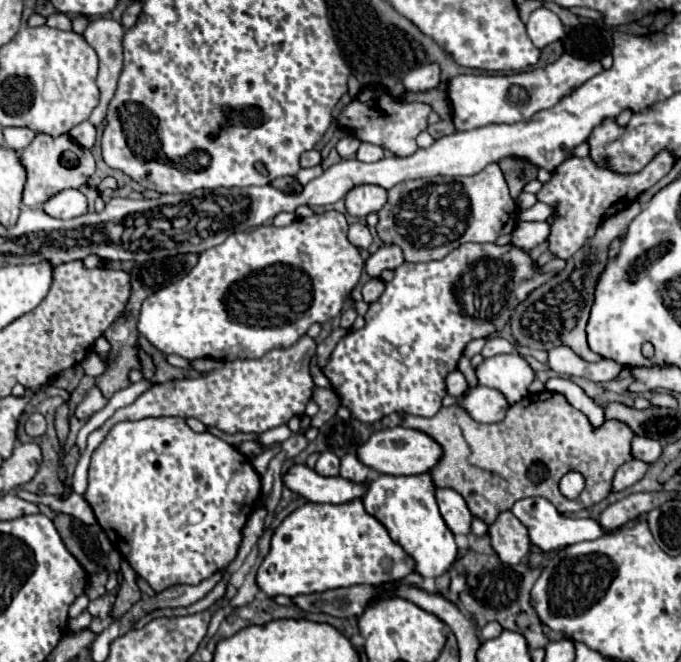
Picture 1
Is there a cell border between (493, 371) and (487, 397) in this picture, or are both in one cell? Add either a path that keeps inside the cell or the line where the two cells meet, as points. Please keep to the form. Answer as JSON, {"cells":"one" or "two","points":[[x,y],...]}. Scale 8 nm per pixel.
{"cells":"two","points":[[478,385],[486,386],[487,388],[494,388],[495,390],[502,392],[505,395],[505,398],[509,401],[510,405]]}

